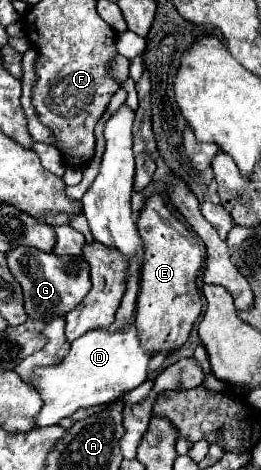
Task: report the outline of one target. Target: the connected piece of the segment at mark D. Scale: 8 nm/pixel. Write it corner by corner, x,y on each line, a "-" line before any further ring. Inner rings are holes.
129,321
127,325
123,325
121,329
117,329
113,333
109,333
109,331
89,331
89,333
85,333
75,343
71,343
71,351
67,353
67,357
59,365
35,369
35,387
45,401
41,413
35,417
35,425
39,425
39,427
57,425
63,417
71,417
77,409
89,409
89,407
95,407
95,405
115,403
125,393
129,393
135,387
139,387
141,383
145,383
149,361
151,361
151,355
139,343
135,321

